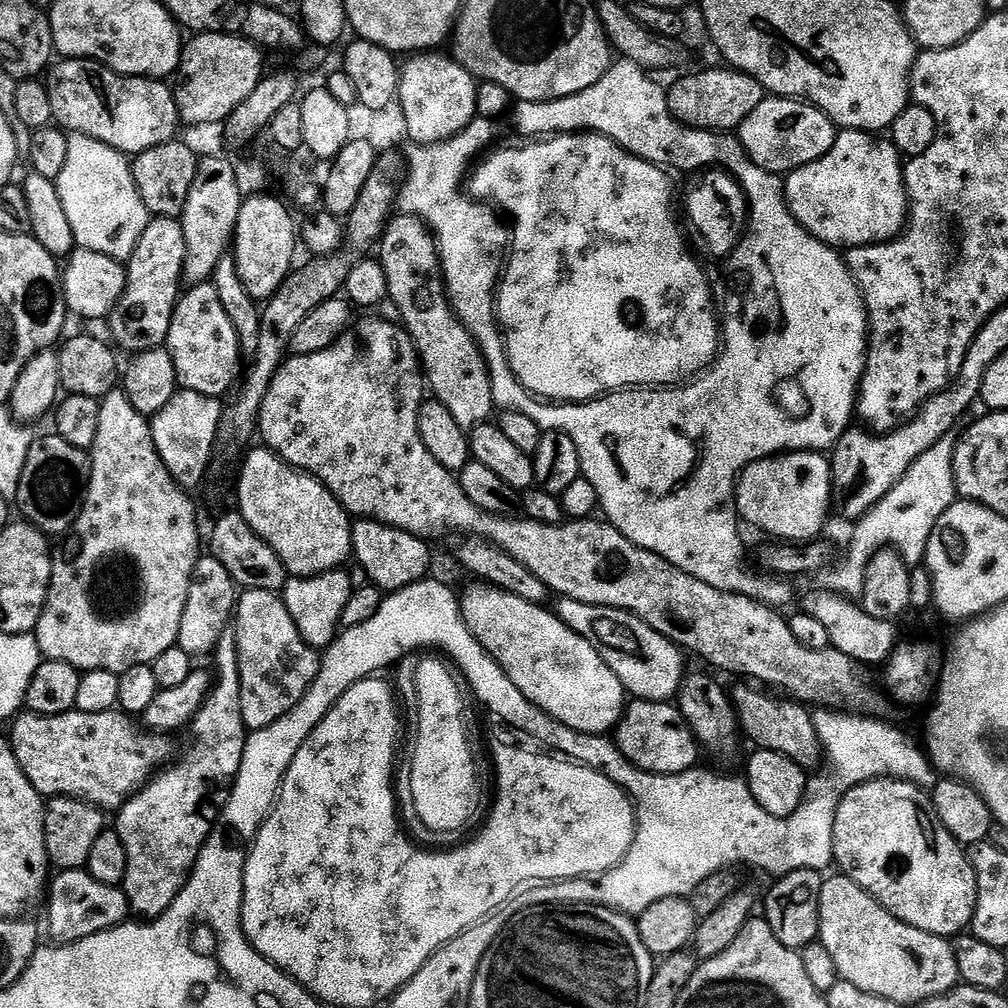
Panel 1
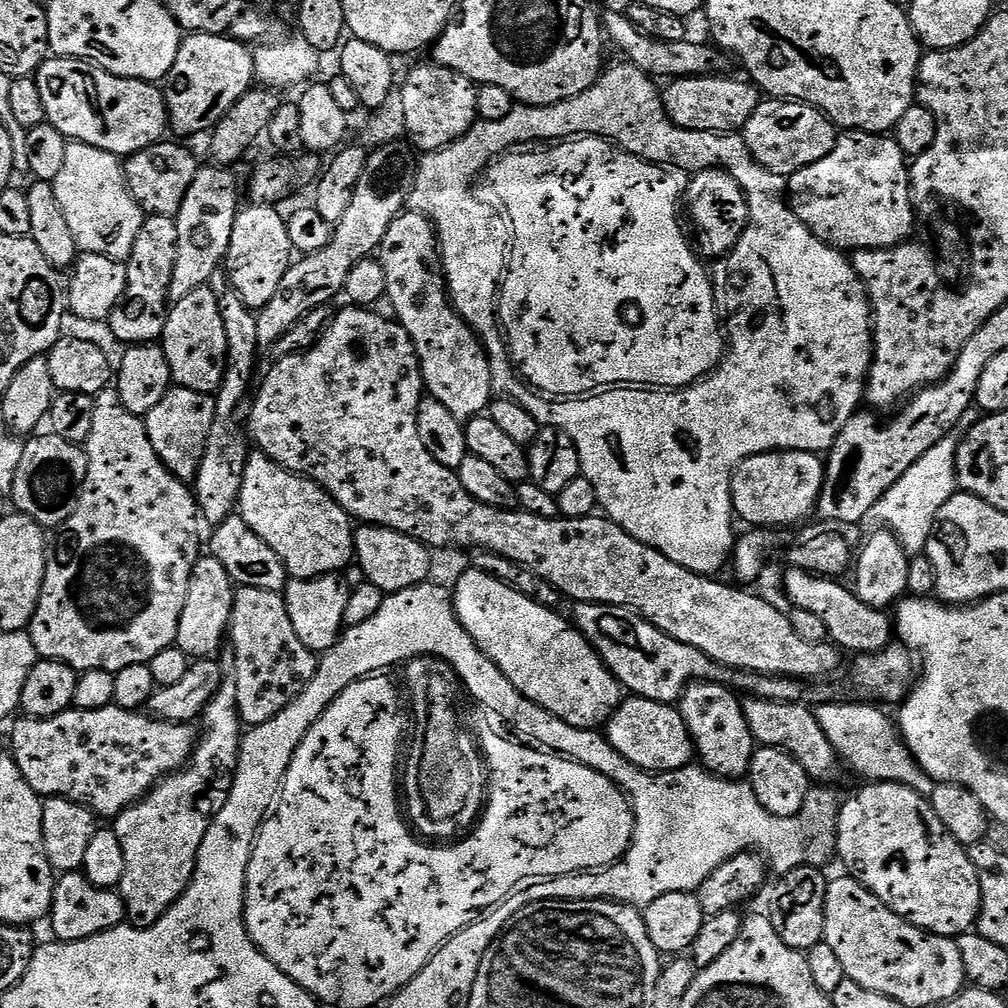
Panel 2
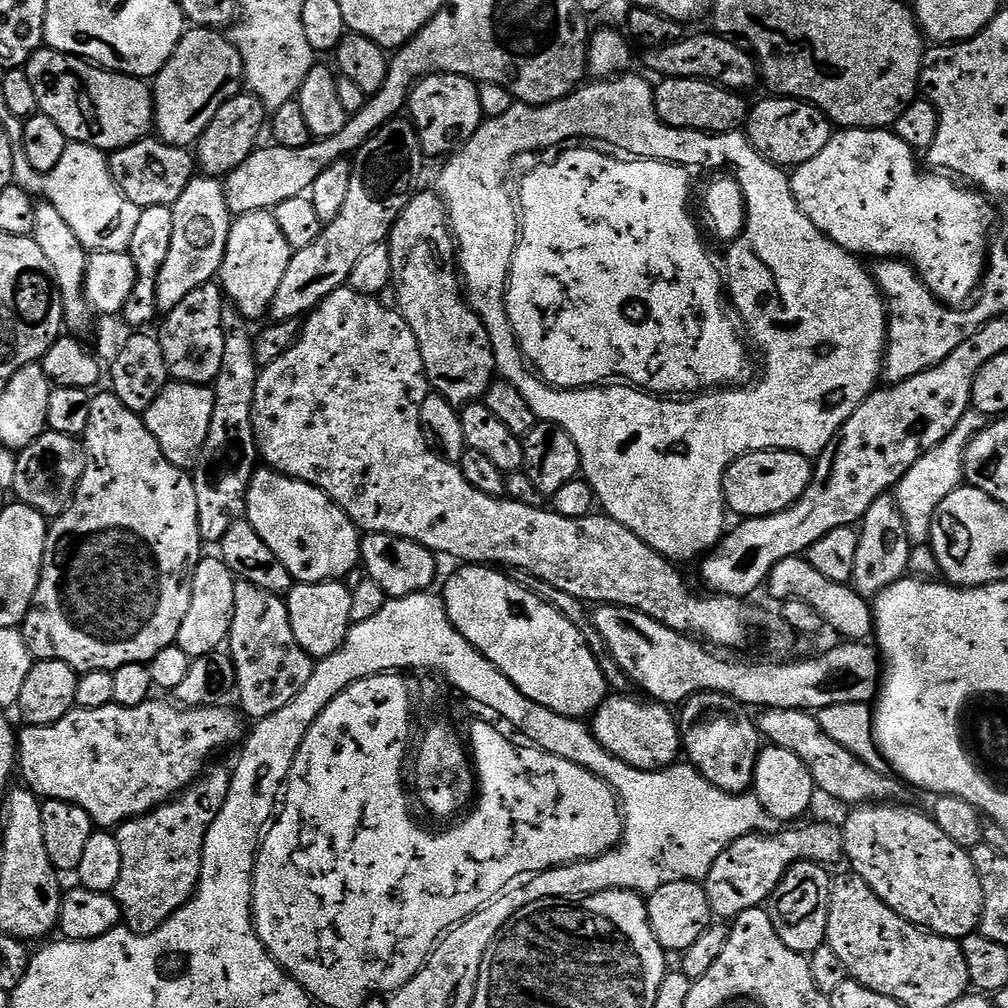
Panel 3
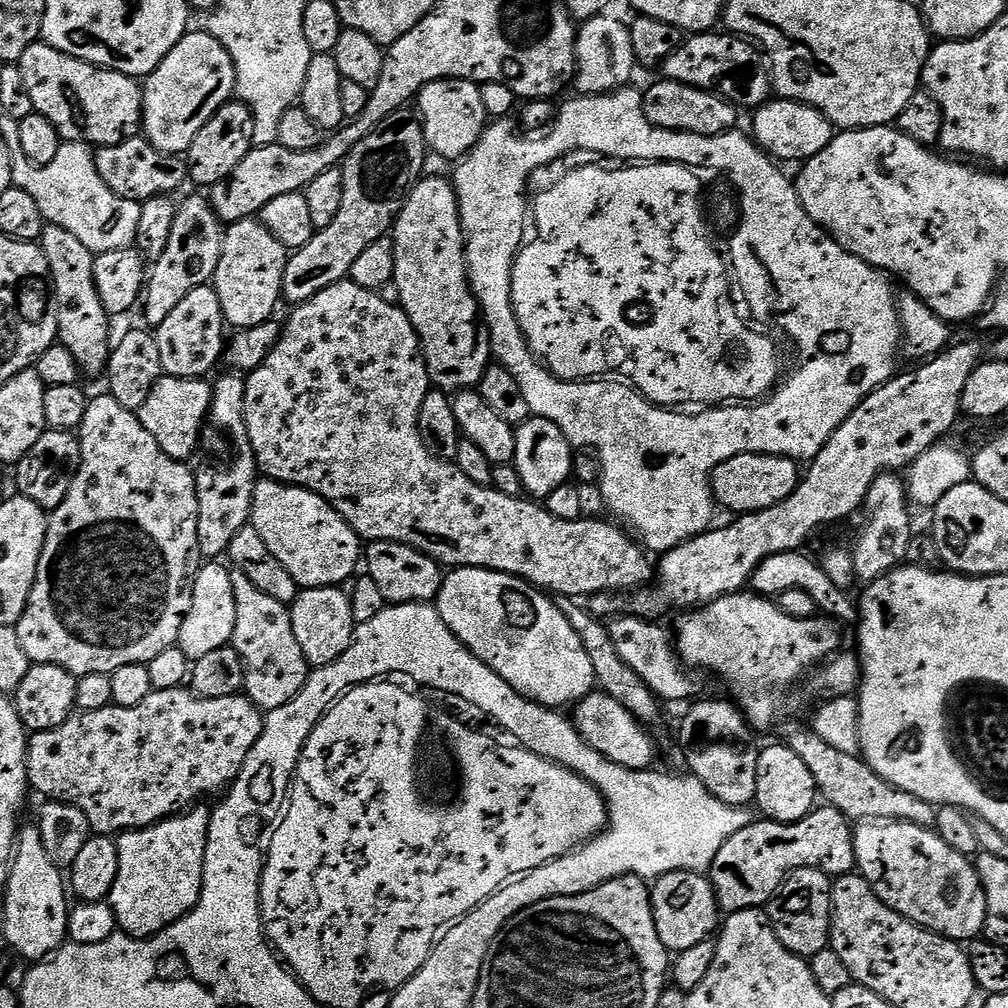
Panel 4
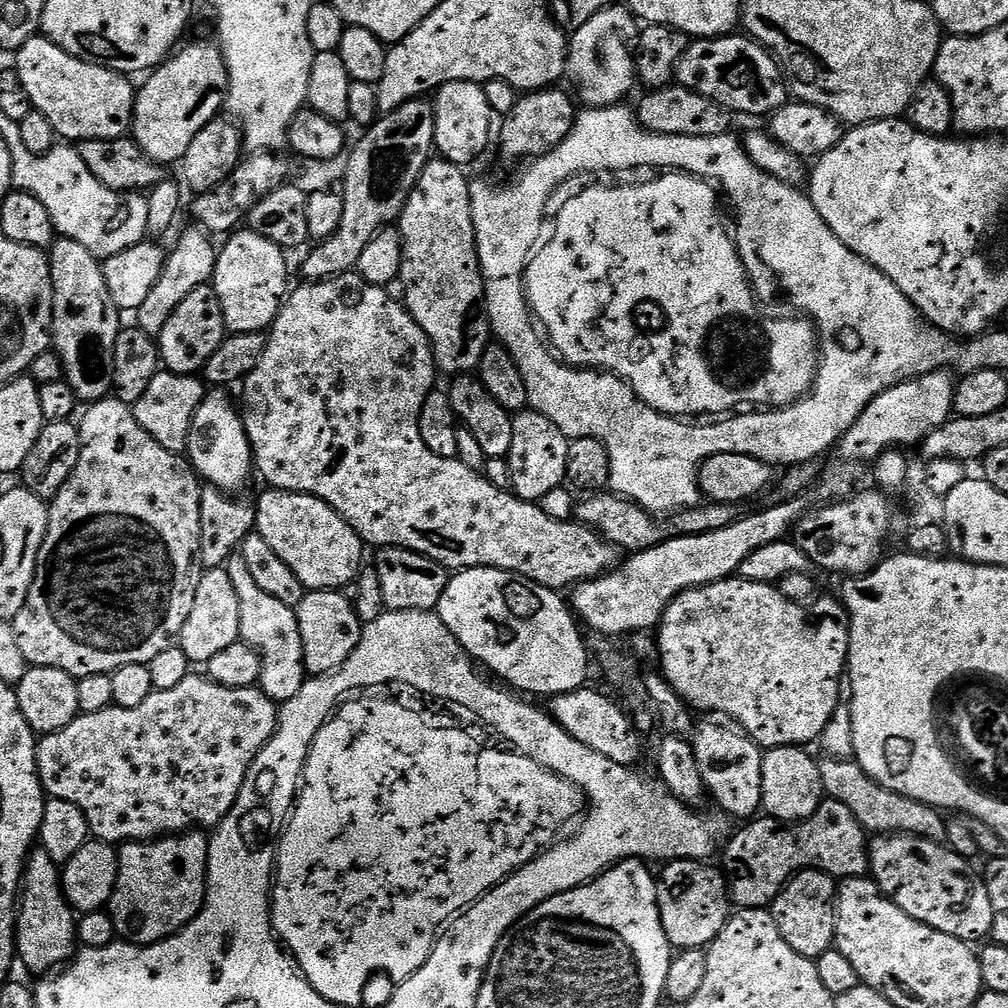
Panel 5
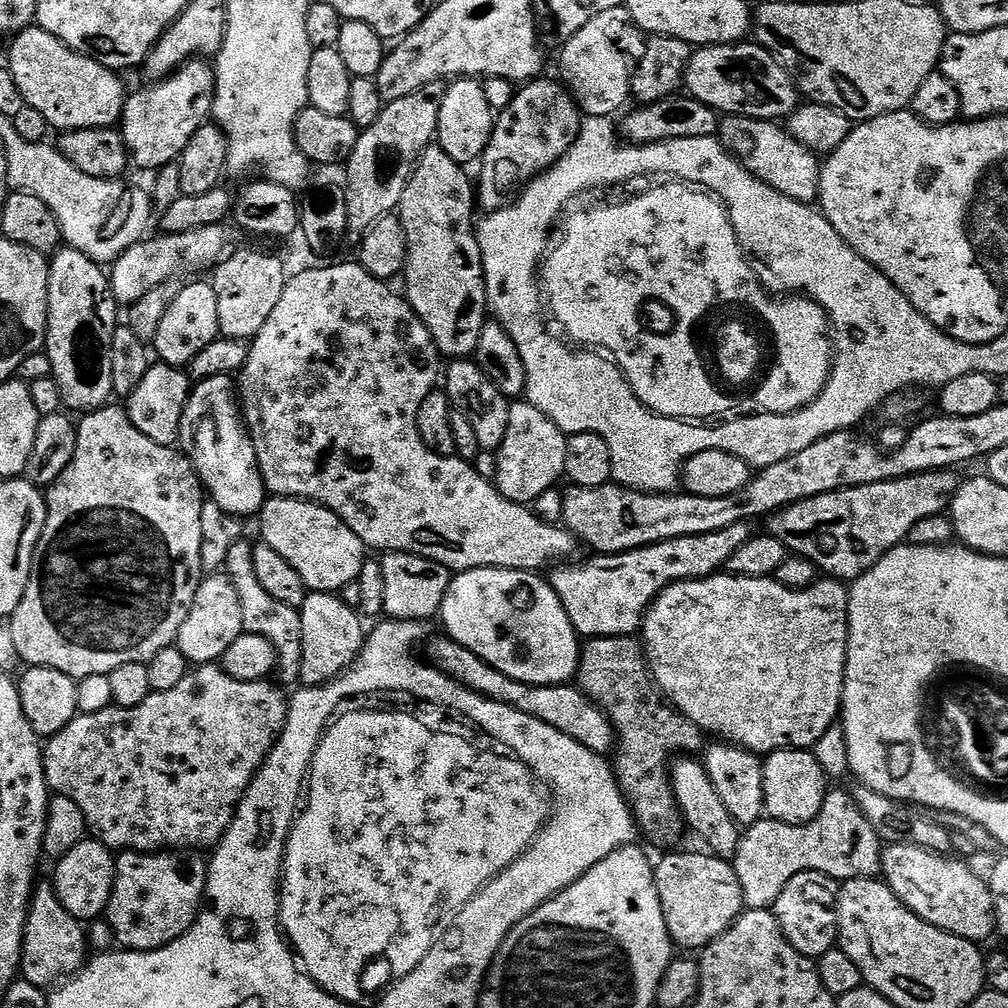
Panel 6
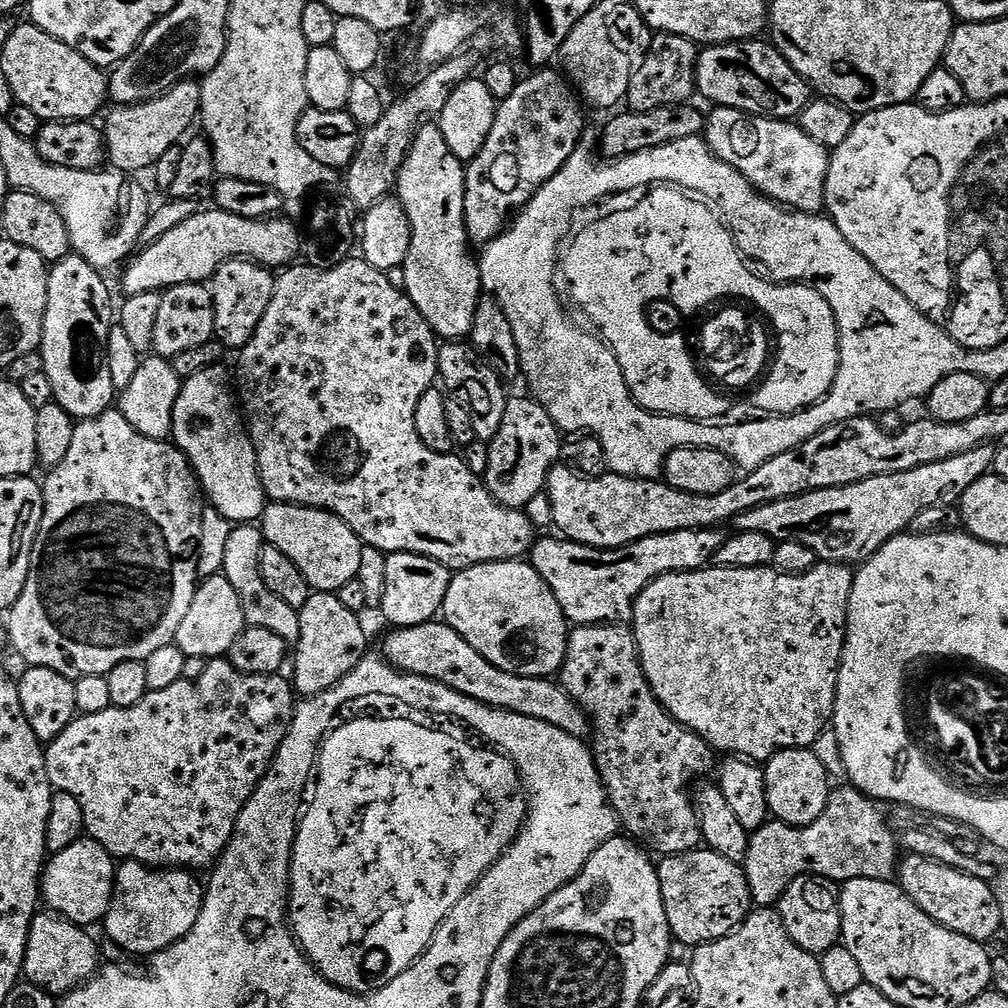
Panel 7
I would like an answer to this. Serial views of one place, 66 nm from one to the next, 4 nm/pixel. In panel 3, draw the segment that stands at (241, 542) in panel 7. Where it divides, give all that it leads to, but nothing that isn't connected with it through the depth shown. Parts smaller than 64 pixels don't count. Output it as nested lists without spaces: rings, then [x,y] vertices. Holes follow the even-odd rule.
[[[236,581],[234,618],[226,648],[232,653],[236,667],[235,695],[240,696],[238,708],[249,721],[278,714],[278,710],[290,706],[298,690],[310,682],[314,660],[302,650],[302,646],[298,646],[298,638],[294,638],[287,603],[274,593],[262,590],[262,586],[254,586],[254,582]]]

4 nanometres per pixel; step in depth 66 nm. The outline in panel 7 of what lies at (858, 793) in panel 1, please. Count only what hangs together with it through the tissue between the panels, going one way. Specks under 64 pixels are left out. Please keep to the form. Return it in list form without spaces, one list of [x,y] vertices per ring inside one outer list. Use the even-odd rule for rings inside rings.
[[[908,854],[899,861],[898,883],[900,889],[912,899],[914,906],[921,908],[931,920],[954,934],[989,942],[1002,931],[998,898],[989,881],[979,880],[938,862]]]

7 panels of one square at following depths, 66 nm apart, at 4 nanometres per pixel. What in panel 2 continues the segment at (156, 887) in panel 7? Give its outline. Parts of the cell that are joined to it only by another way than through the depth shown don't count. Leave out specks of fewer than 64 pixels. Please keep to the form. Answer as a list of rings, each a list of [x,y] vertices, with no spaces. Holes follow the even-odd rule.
[[[225,679],[219,694],[204,709],[203,720],[209,732],[199,737],[198,747],[187,765],[180,771],[165,776],[144,799],[121,812],[114,820],[114,831],[118,834],[118,842],[122,842],[122,854],[126,858],[126,870],[122,870],[118,891],[124,902],[127,919],[137,928],[151,928],[175,906],[178,898],[182,898],[196,872],[196,859],[202,838],[206,838],[206,830],[210,830],[222,806],[226,806],[236,771],[236,759],[240,757],[242,739],[242,721],[236,710],[235,679]]]

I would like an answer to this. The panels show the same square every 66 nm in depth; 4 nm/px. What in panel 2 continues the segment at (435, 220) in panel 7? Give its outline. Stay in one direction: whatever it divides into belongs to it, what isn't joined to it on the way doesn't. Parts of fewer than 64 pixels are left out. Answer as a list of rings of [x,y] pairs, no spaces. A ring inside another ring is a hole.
[[[411,210],[401,212],[390,226],[390,230],[386,230],[386,238],[382,238],[378,259],[380,265],[386,270],[387,294],[390,295],[397,310],[396,320],[406,330],[406,334],[410,334],[414,342],[414,350],[416,357],[420,360],[420,373],[424,379],[427,395],[431,399],[442,402],[442,406],[446,406],[446,410],[450,410],[450,414],[454,414],[454,418],[462,422],[485,415],[488,405],[494,399],[488,352],[472,327],[452,307],[448,285],[444,278],[440,242],[431,220],[420,212]]]

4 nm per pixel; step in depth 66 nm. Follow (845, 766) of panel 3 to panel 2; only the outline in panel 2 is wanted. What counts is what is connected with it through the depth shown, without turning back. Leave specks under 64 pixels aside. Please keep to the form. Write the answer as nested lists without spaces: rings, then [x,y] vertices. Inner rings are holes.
[[[748,698],[743,701],[744,714],[746,716],[746,726],[750,726],[750,734],[755,738],[757,745],[766,748],[781,748],[783,752],[788,752],[806,770],[809,781],[832,780],[842,769],[841,761],[838,759],[836,751],[822,726],[818,726],[818,718],[811,707],[807,708],[804,702],[793,702],[791,700],[758,700]]]

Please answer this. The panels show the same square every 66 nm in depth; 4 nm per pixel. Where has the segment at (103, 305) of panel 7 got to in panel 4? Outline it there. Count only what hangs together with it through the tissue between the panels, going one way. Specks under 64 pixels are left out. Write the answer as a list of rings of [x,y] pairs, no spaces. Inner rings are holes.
[[[48,224],[38,241],[46,254],[46,262],[52,271],[52,285],[56,291],[58,306],[58,340],[74,354],[81,373],[85,377],[103,377],[108,371],[108,355],[114,347],[114,335],[108,329],[110,317],[102,306],[98,286],[94,280],[94,254],[70,230],[57,224]]]

